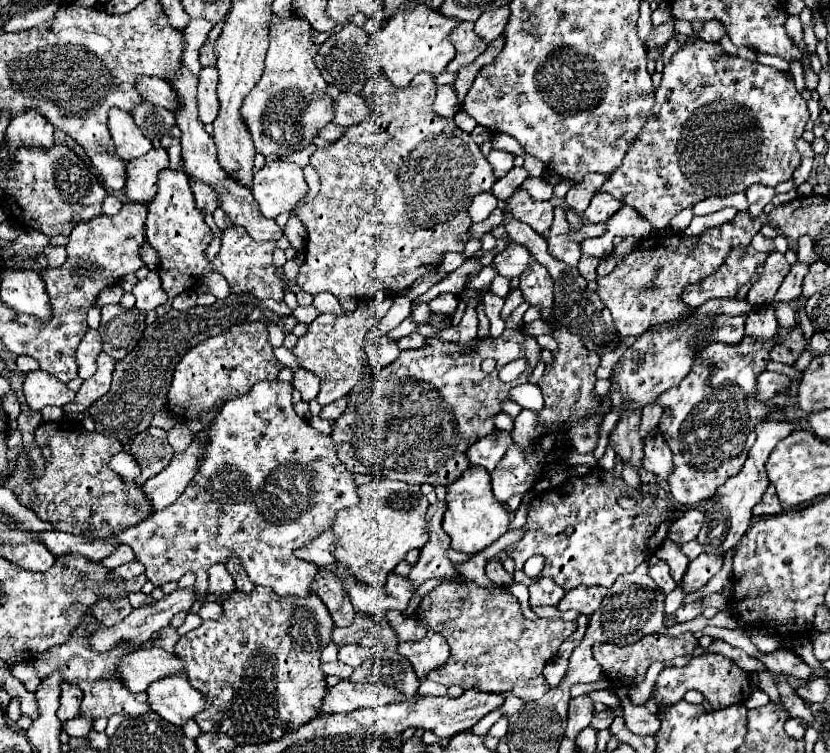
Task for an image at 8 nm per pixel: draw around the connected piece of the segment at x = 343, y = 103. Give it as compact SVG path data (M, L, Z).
M344 92L334 100L334 120L332 122L346 128L346 126L362 122L368 116L368 112L370 108L366 106L360 94Z

